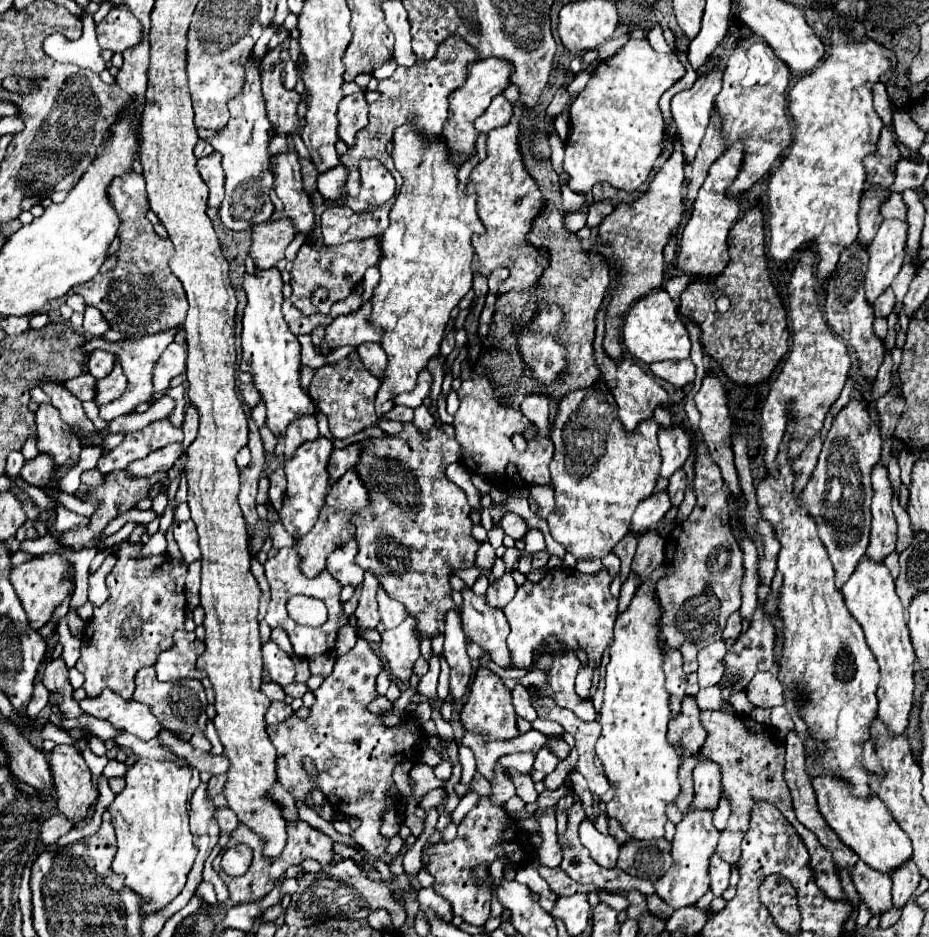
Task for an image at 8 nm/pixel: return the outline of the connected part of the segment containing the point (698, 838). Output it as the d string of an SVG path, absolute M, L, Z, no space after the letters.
M696 809L684 815L684 819L676 825L676 835L672 841L672 867L666 871L666 875L662 879L658 879L654 883L656 893L674 909L686 907L686 905L694 905L710 887L710 879L708 879L708 859L710 855L716 851L718 839L720 839L720 831L714 827L712 823L712 811L704 811L704 809Z

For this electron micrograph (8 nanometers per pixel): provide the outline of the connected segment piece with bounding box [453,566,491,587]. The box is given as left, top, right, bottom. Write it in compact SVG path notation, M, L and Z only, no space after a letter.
M475 566L465 570L454 569L453 574L458 574L458 576L463 580L467 587L472 587L475 581L480 576L488 576L491 574L490 570L481 570L476 568Z

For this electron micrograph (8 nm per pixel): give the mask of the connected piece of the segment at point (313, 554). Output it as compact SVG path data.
M350 469L346 471L332 487L330 487L330 493L328 493L328 499L320 511L320 517L316 521L316 525L312 527L312 531L304 537L298 539L298 553L302 557L302 573L306 577L316 577L322 569L324 569L324 563L326 563L326 557L336 551L338 543L348 543L348 539L354 537L352 533L352 515L360 509L366 509L370 507L372 503L368 503L368 491L364 487L364 483L360 483L360 475L358 471Z

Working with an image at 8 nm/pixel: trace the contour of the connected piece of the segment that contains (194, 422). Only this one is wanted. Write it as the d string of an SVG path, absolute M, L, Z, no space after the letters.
M190 403L190 407L186 409L186 419L184 419L182 431L184 431L184 441L182 441L182 445L184 445L183 452L185 452L188 445L196 439L196 433L198 433L198 415L196 415L196 407L192 407L192 403Z

